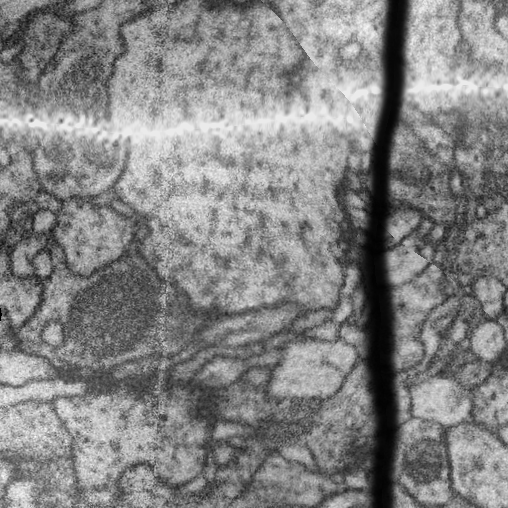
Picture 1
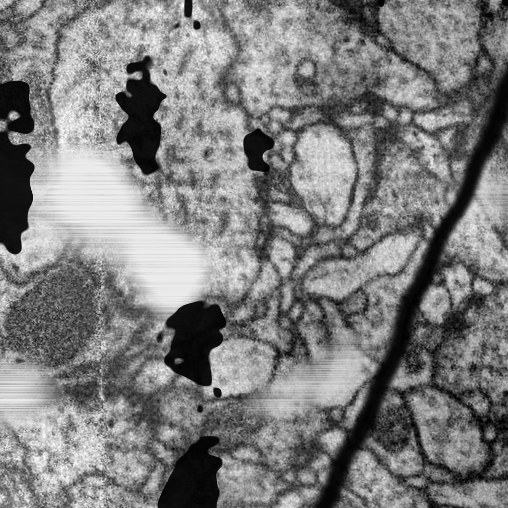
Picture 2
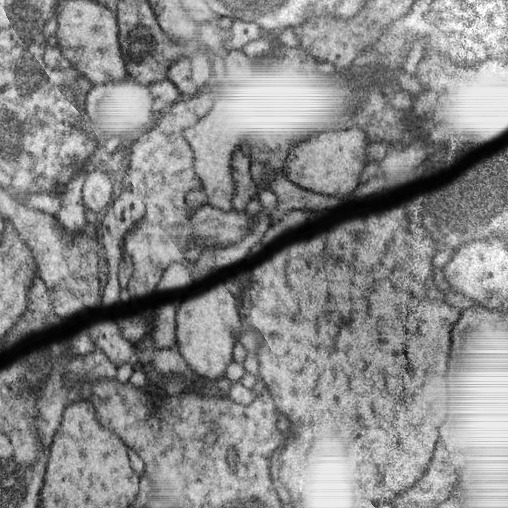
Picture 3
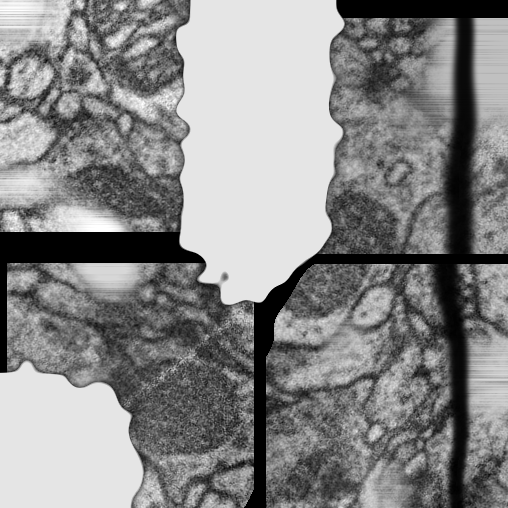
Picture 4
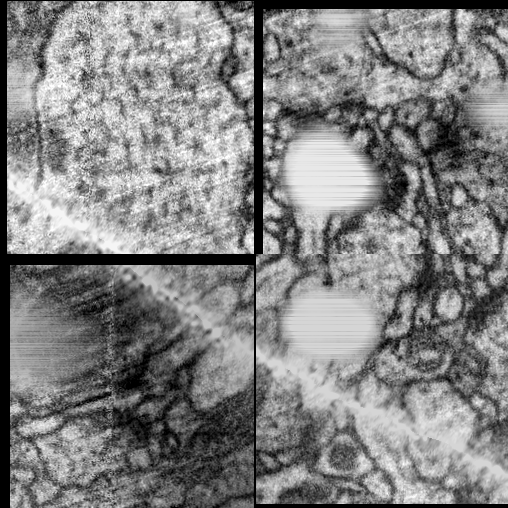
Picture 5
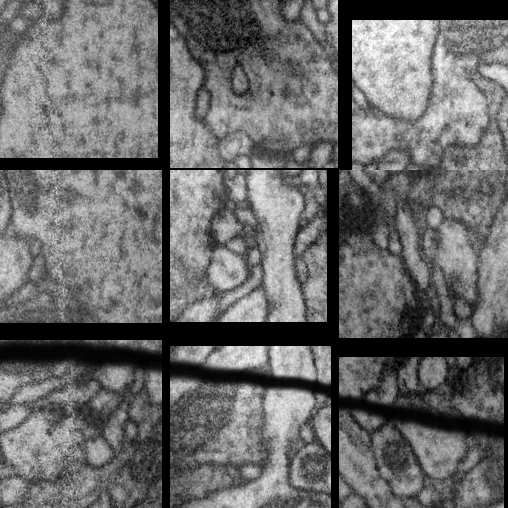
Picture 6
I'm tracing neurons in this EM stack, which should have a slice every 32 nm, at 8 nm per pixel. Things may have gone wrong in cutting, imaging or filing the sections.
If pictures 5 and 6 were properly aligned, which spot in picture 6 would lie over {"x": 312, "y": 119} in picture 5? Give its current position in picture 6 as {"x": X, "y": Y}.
{"x": 283, "y": 155}

